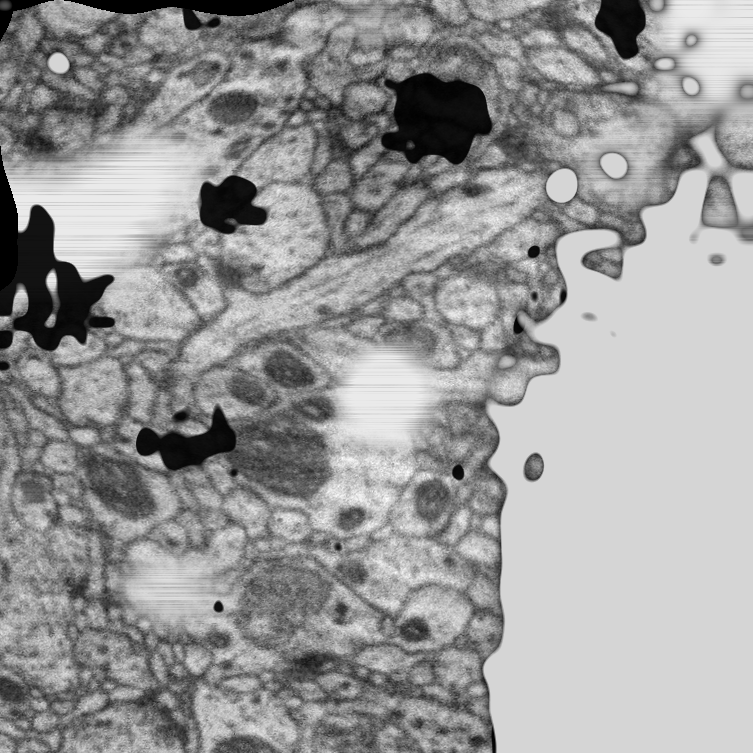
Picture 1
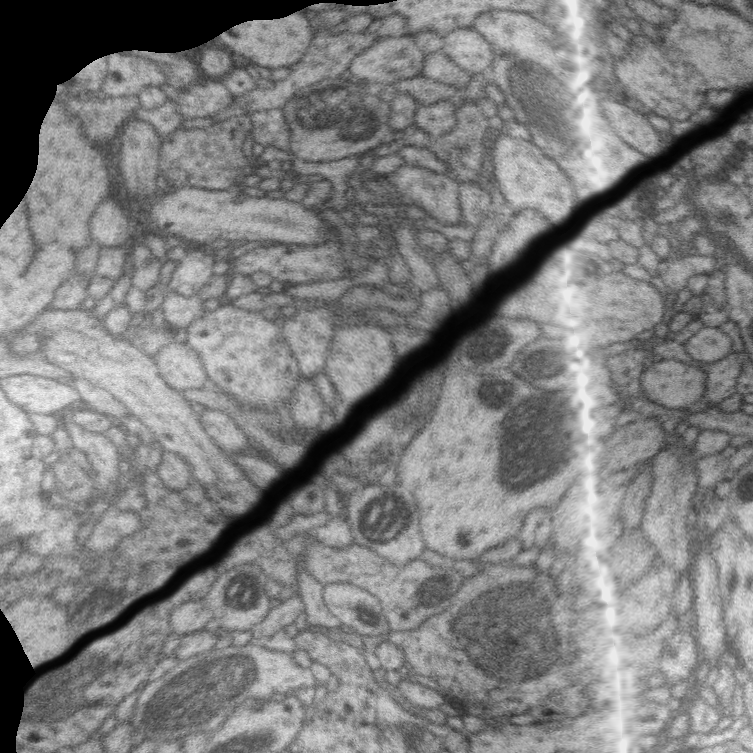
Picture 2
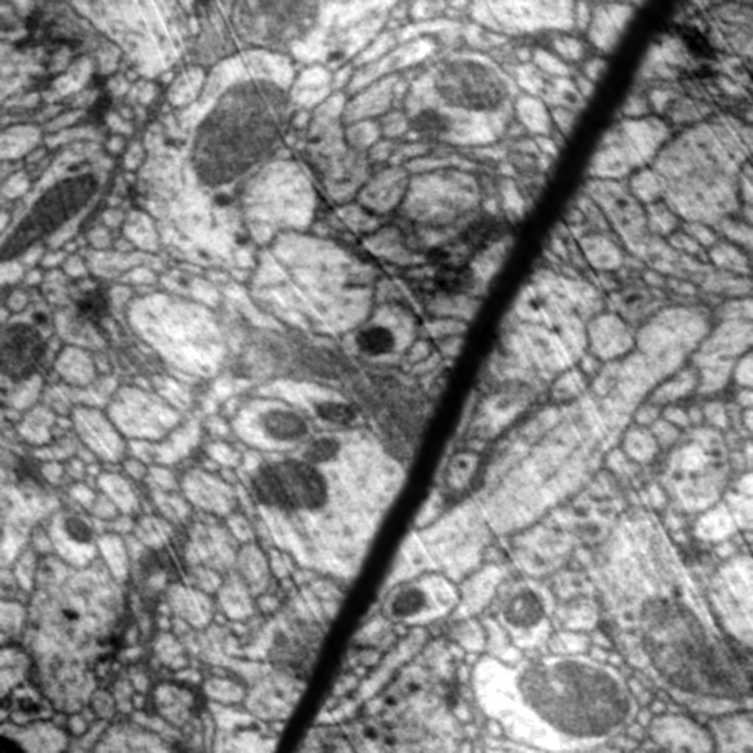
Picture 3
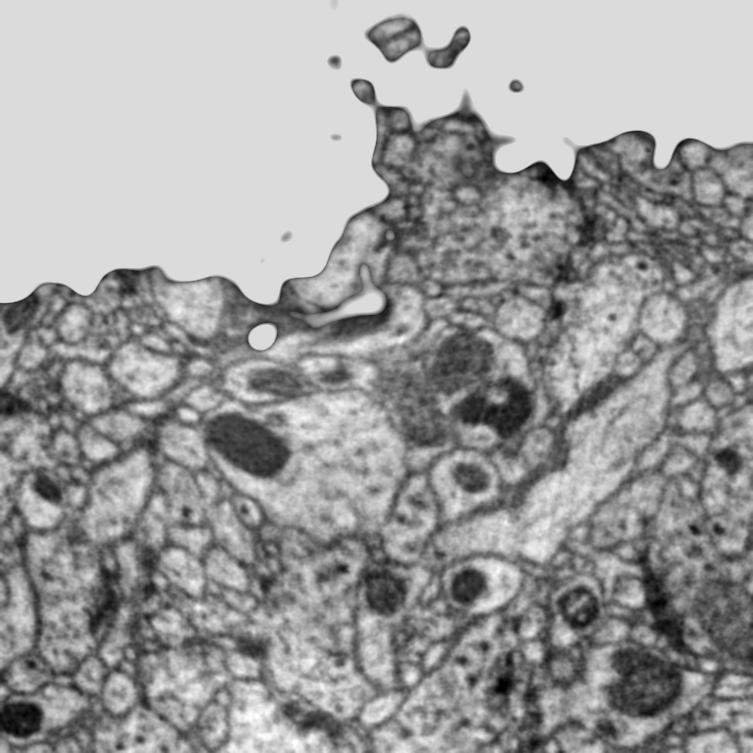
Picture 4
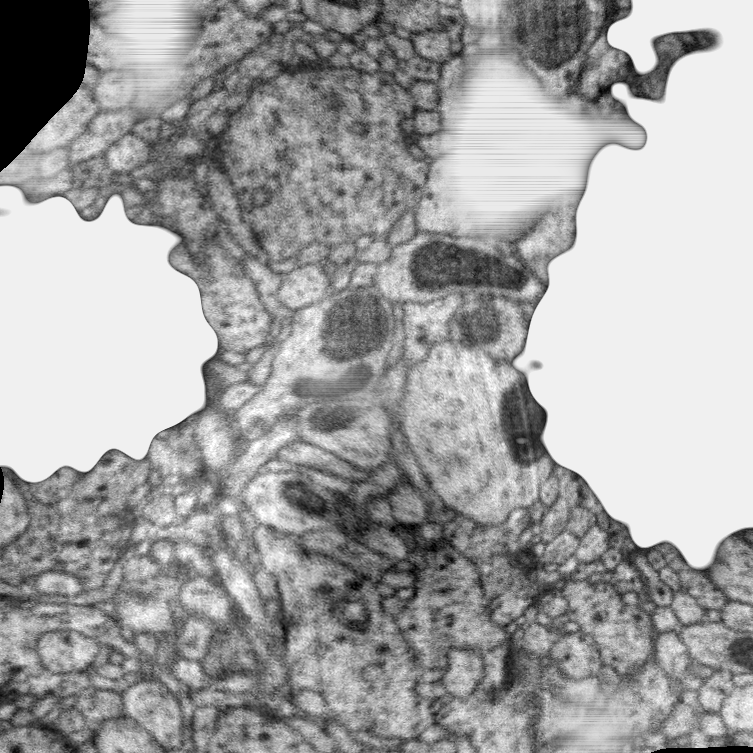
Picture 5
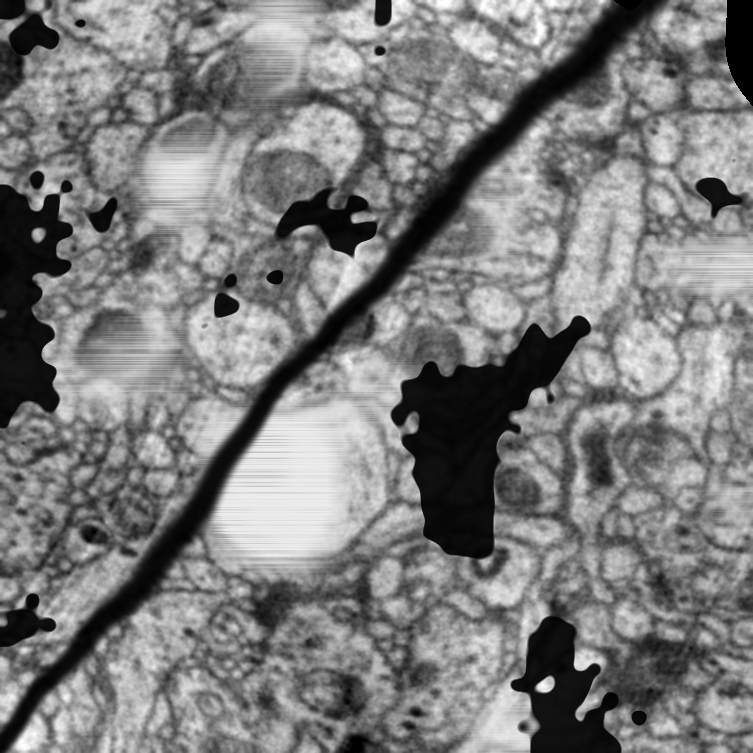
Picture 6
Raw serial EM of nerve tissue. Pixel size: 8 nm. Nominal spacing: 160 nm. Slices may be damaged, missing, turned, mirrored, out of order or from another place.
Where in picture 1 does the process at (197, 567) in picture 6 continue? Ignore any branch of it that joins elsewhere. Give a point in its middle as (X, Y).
(223, 553)

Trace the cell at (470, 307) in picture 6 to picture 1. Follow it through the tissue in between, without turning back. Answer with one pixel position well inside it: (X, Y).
(464, 301)

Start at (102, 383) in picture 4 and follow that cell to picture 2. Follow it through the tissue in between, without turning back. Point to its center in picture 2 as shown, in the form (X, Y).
(720, 378)

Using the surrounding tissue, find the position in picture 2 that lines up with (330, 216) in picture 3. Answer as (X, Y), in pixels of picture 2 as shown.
(485, 207)

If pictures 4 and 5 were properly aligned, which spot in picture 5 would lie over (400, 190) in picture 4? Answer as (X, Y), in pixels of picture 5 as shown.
(423, 130)

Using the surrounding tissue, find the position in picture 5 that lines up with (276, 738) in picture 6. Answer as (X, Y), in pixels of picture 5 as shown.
(494, 685)

